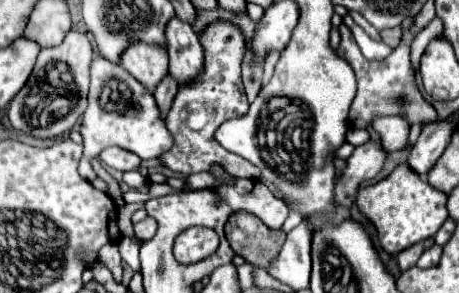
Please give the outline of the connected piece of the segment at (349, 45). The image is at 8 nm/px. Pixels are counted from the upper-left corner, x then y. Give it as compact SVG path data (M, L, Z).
M344 23L340 25L340 35L342 35L342 41L336 51L342 59L346 59L350 63L350 67L356 73L356 81L358 81L358 91L356 91L356 97L354 97L354 103L350 109L350 121L354 127L366 127L370 121L374 121L374 117L380 117L380 115L404 115L410 121L410 125L438 121L434 107L422 99L422 95L414 83L414 71L410 65L412 31L404 33L400 45L382 61L368 61L362 55L360 47L356 45L352 31Z

